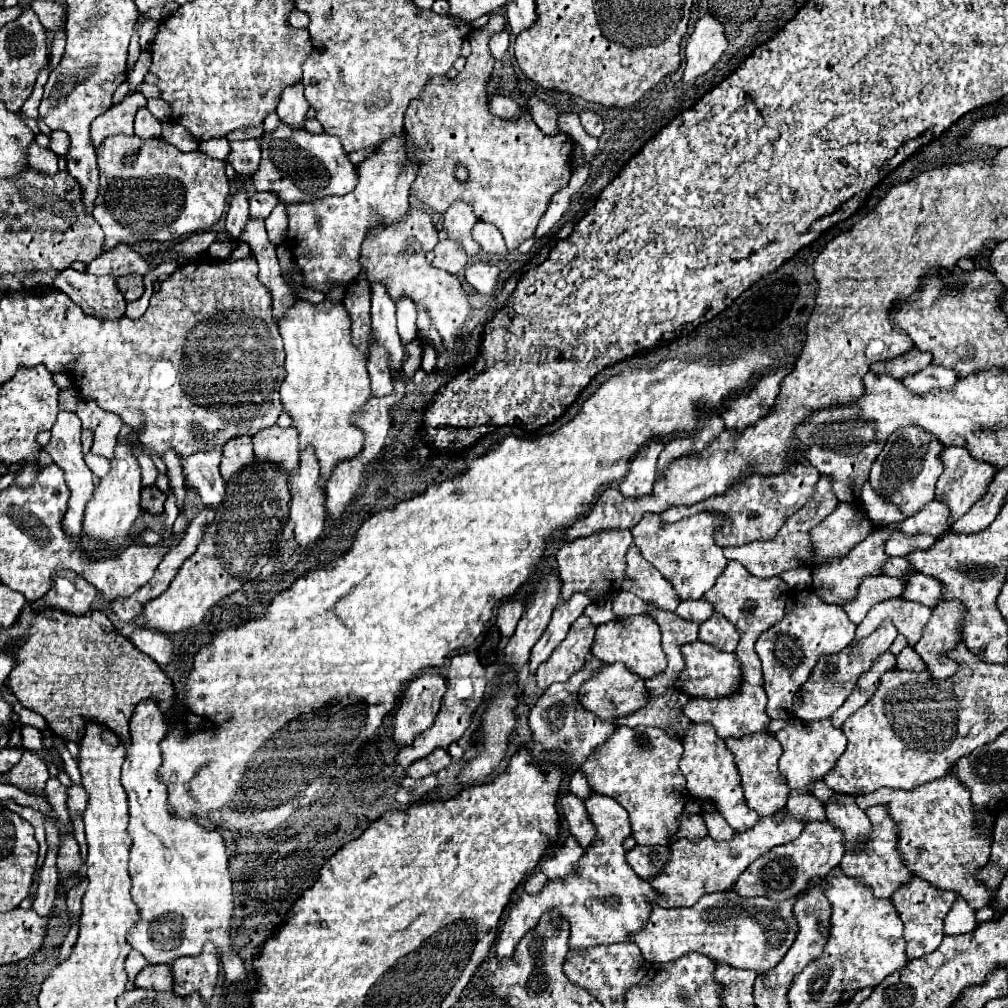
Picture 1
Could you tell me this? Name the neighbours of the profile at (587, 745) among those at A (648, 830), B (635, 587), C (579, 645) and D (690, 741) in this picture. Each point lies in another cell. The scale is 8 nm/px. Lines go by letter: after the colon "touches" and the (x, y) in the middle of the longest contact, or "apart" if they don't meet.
A: touches (597, 748)
B: apart
C: touches (568, 677)
D: apart

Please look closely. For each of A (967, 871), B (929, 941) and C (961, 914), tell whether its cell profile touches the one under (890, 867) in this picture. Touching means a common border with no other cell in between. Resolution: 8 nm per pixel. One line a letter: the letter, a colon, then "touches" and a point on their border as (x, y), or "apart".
A: touches (897, 834)
B: touches (900, 887)
C: apart

